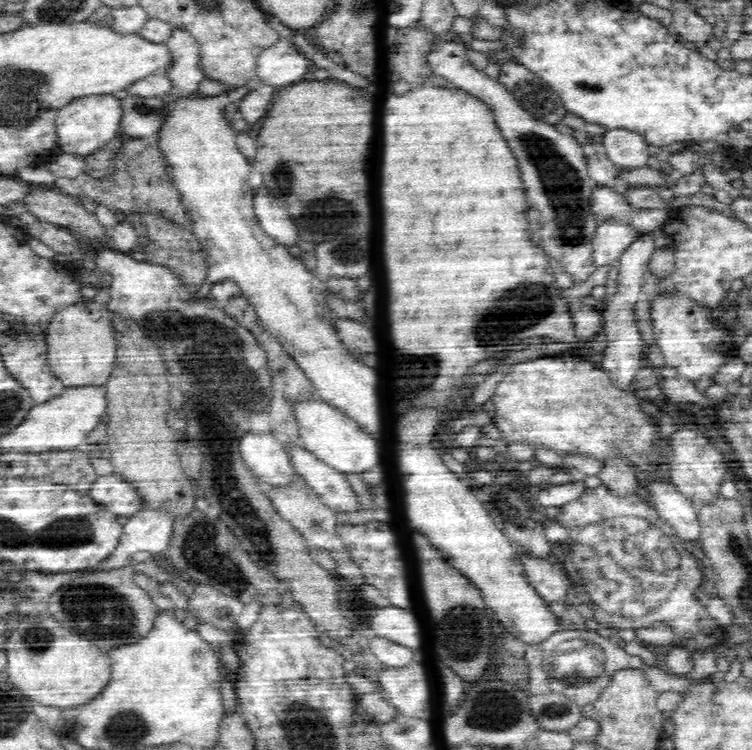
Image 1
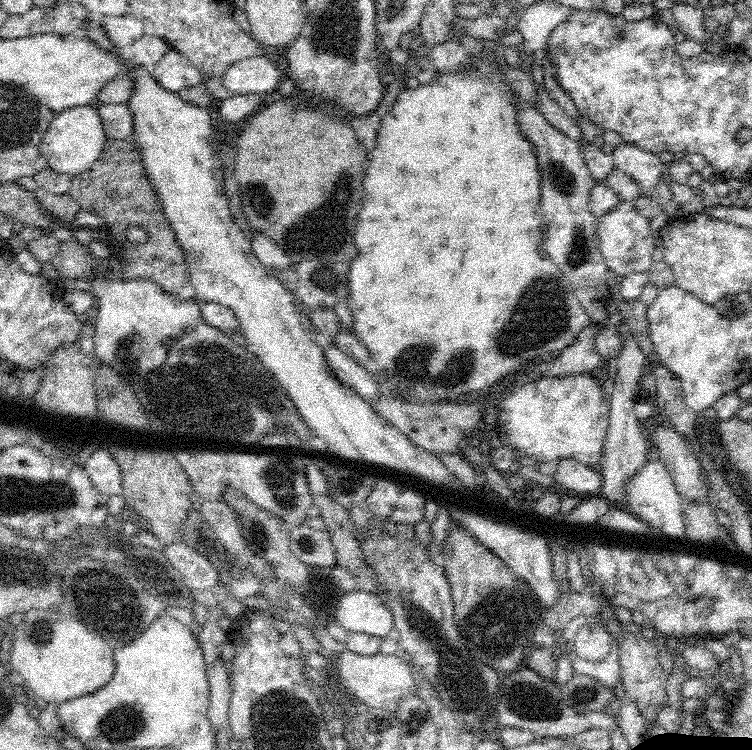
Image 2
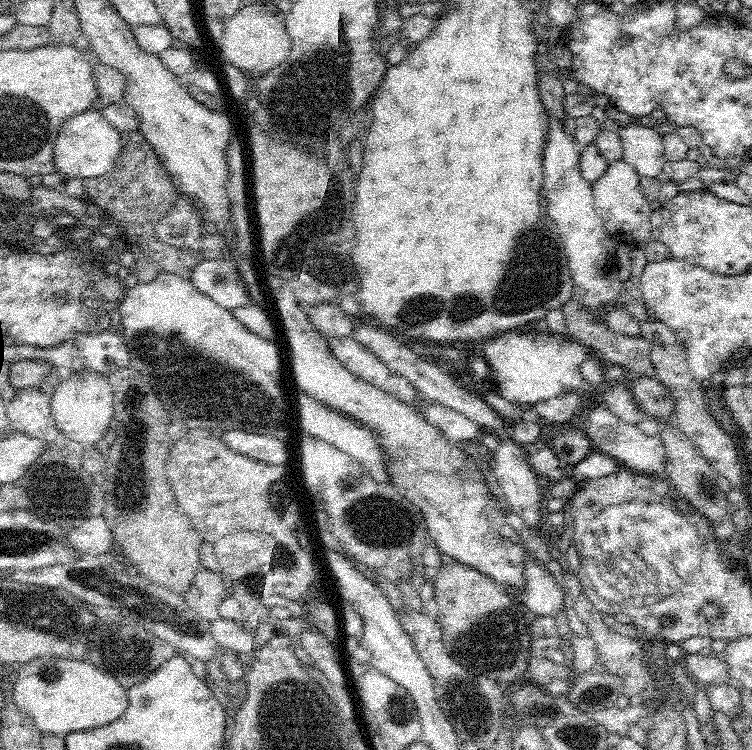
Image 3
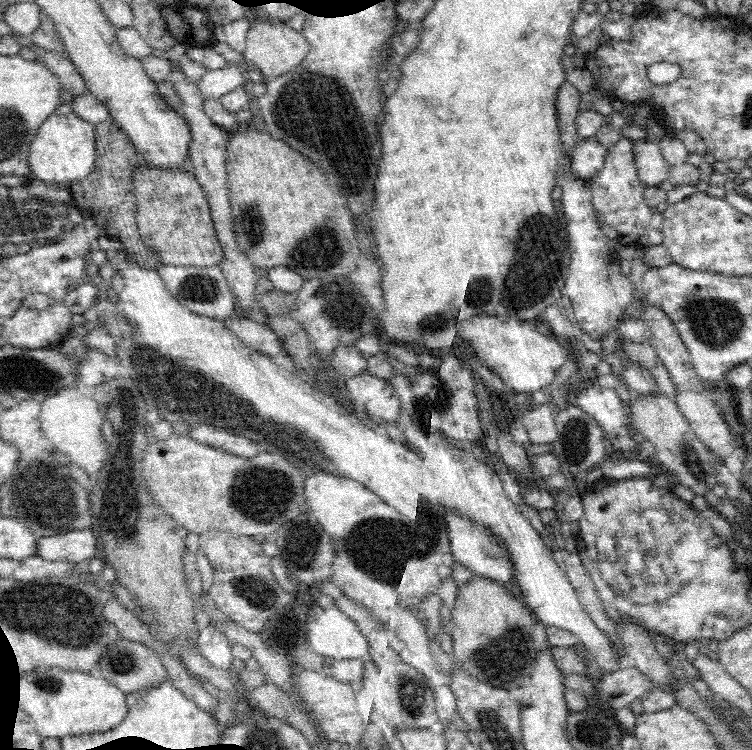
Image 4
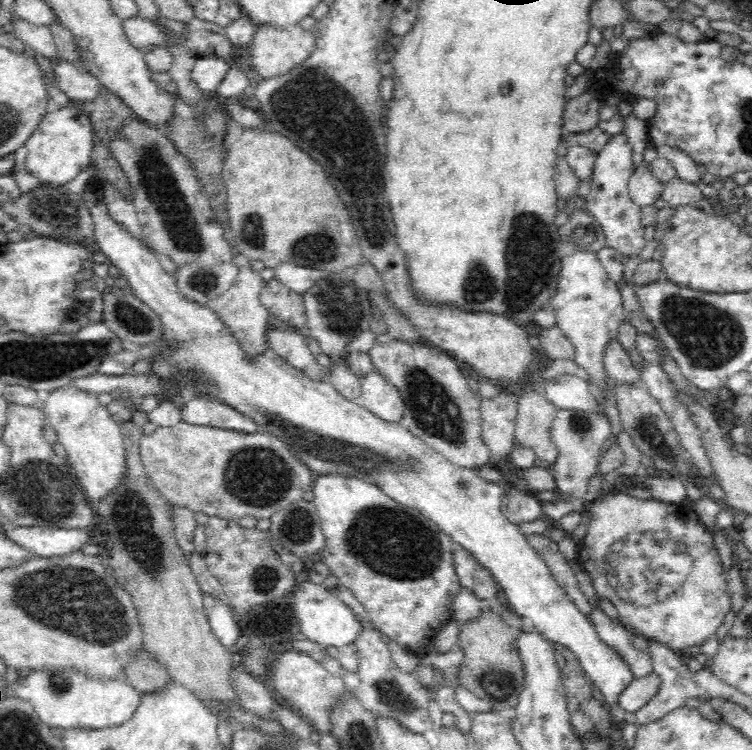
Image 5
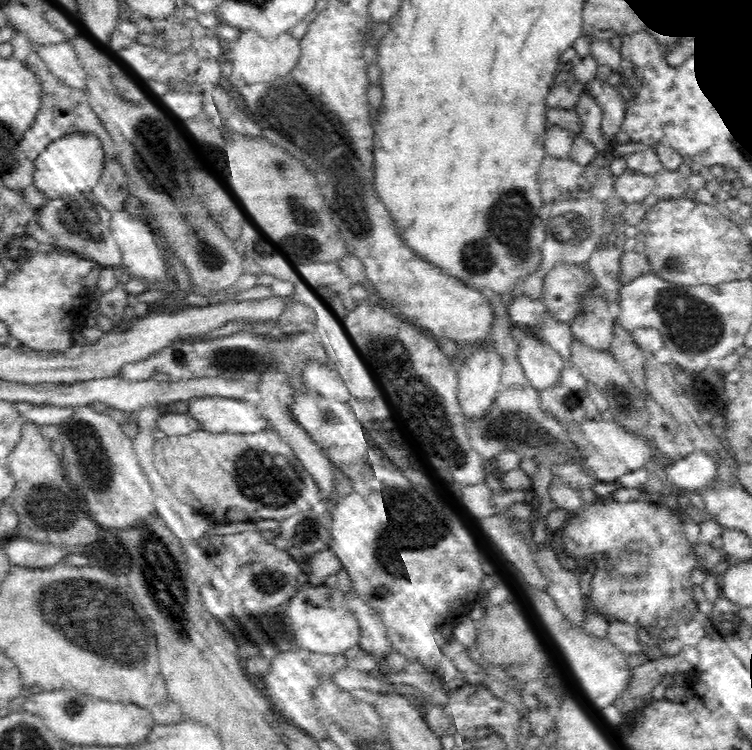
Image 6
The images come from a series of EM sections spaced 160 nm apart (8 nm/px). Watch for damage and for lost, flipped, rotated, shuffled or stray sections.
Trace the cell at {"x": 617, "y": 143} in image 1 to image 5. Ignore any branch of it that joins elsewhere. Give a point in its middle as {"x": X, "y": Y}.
{"x": 644, "y": 188}

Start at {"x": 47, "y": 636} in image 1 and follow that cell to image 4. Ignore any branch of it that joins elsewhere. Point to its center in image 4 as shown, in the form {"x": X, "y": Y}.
{"x": 61, "y": 704}

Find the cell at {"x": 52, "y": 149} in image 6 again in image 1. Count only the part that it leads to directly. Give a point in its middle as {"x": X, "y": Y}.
{"x": 83, "y": 126}

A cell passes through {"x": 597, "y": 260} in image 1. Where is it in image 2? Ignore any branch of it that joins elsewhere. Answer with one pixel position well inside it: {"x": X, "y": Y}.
{"x": 626, "y": 243}

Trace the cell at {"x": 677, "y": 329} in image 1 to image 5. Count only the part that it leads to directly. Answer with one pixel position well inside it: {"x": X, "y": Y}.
{"x": 710, "y": 337}

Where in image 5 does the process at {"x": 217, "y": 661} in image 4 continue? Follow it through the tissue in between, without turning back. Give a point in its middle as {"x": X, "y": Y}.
{"x": 221, "y": 616}

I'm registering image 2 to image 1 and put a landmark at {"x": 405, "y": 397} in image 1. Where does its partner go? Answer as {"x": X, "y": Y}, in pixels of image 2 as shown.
{"x": 431, "y": 420}

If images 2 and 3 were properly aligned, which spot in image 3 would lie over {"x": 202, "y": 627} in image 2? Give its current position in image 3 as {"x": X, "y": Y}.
{"x": 210, "y": 653}

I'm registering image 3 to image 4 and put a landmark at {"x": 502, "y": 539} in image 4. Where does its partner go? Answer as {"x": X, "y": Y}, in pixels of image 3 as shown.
{"x": 492, "y": 538}

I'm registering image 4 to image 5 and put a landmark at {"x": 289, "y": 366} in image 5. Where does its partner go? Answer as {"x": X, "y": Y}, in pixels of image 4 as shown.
{"x": 285, "y": 379}

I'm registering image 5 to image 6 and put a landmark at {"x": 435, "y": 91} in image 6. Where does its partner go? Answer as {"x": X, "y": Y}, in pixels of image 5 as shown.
{"x": 449, "y": 99}

